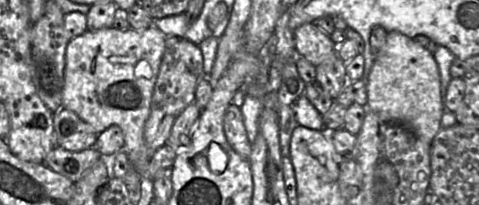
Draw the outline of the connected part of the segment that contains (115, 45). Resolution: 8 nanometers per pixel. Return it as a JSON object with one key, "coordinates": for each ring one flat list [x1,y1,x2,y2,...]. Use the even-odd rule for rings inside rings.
{"coordinates":[[155,25,144,30,119,30,111,27,84,33,69,40,65,51,64,86,62,107,76,113,89,123,99,134,110,125,118,125,124,135,124,149,132,166,142,178,147,176,147,169,152,154,144,140,144,126,150,115,154,85,165,50,166,34]]}

